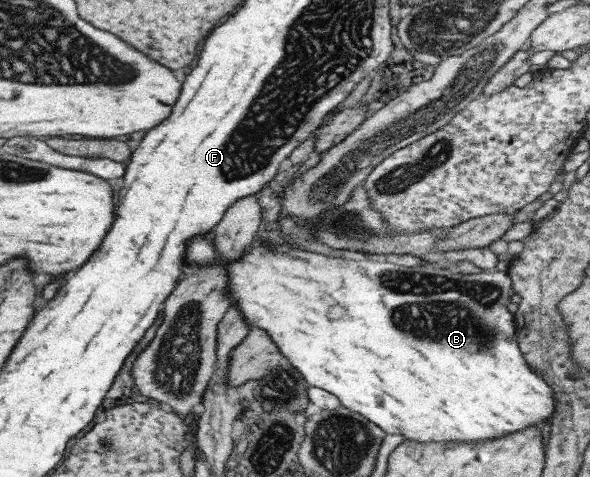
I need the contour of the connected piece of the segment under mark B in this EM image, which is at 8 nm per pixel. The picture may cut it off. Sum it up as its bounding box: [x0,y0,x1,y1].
[229,242,555,443]

